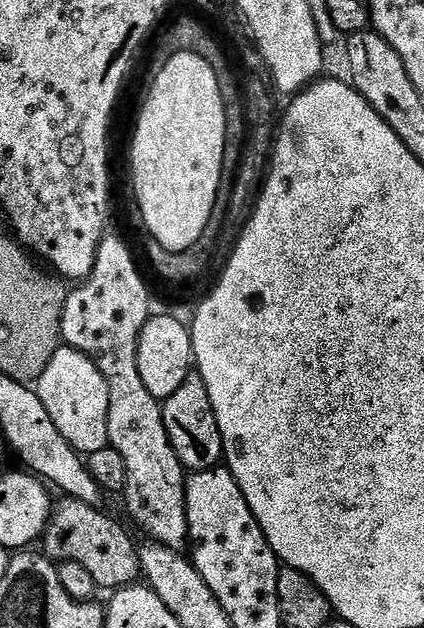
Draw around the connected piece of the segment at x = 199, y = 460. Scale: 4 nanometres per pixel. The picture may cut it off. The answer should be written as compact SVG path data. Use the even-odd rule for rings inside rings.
M190 372L187 382L183 382L183 386L179 386L179 390L175 390L175 394L162 403L161 413L167 426L167 438L171 438L171 446L186 470L190 473L202 472L222 463L223 438L211 406L211 394L207 394L207 386L200 372Z

